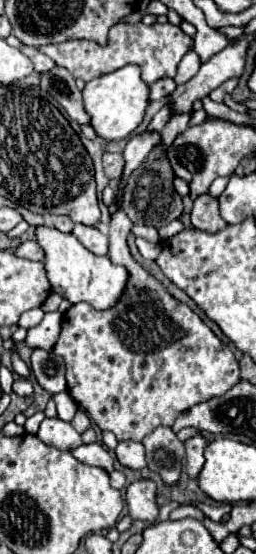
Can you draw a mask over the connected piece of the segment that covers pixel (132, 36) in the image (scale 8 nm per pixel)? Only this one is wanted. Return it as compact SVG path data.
M117 23L109 31L109 43L105 47L99 47L95 41L65 41L57 45L39 47L39 51L49 55L59 67L65 67L75 79L83 79L83 81L91 81L95 77L121 69L127 63L135 63L141 67L141 79L147 85L151 85L163 75L175 77L181 57L191 47L193 47L193 39L185 35L177 25L171 25L171 23L165 23L165 25L161 23L155 23L155 25Z

